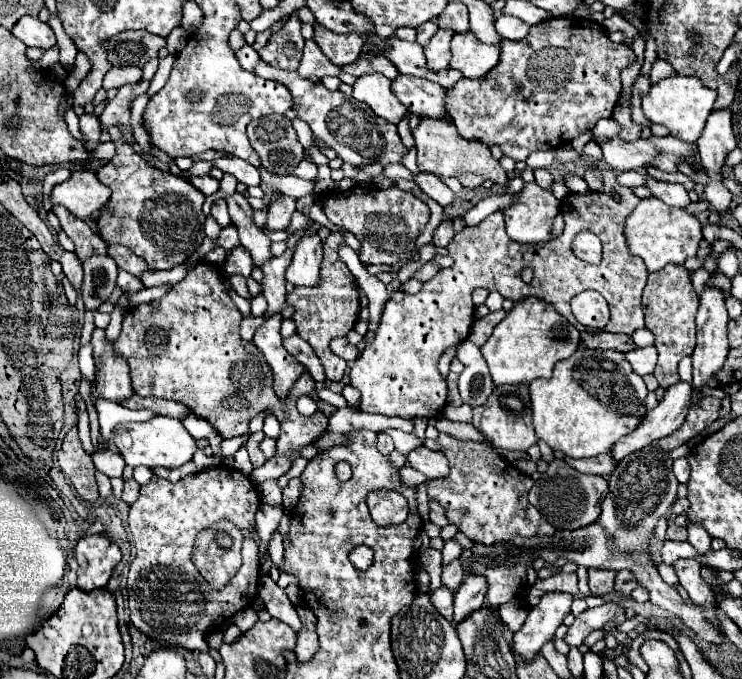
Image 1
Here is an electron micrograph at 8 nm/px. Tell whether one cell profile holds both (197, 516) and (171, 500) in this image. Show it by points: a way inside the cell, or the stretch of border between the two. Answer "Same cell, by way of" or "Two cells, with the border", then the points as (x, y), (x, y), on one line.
Same cell, by way of (183, 515)

